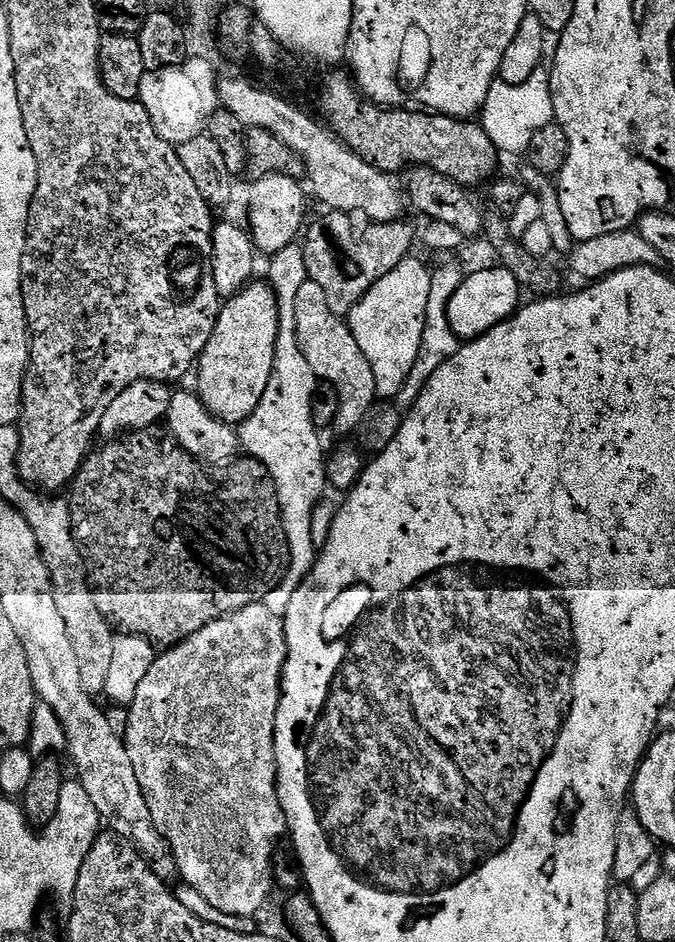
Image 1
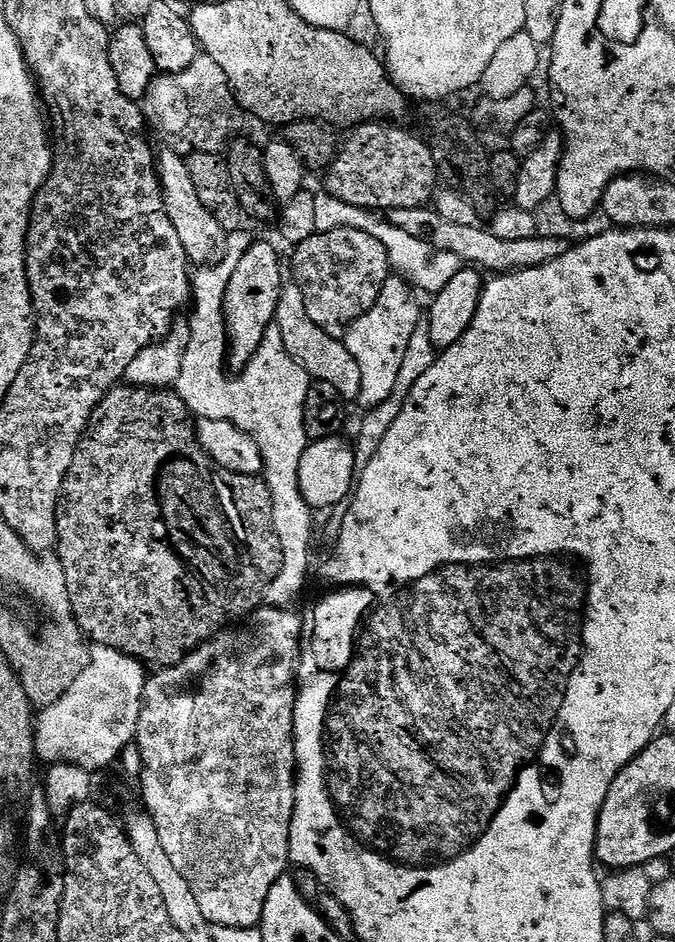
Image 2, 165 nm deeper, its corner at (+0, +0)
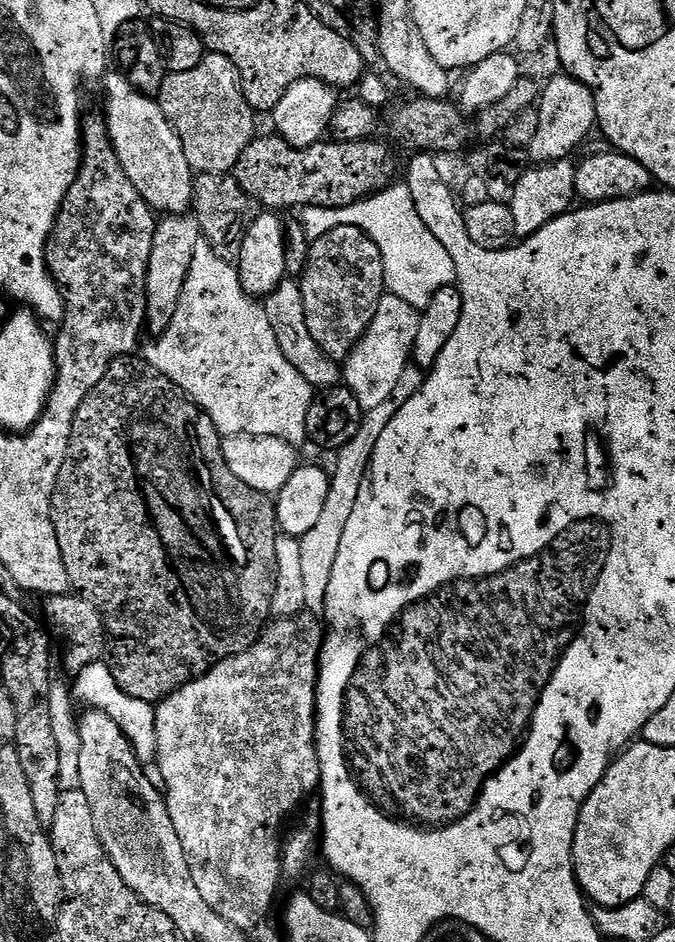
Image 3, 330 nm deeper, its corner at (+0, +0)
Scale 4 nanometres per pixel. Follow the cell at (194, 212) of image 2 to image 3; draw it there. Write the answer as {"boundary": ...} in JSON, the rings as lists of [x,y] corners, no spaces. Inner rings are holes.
{"boundary":[[[109,71],[103,77],[102,83],[104,83],[104,92],[108,95],[108,112],[106,111],[108,136],[126,174],[140,191],[141,200],[146,201],[153,210],[165,208],[163,211],[168,214],[187,213],[194,204],[194,169],[186,158],[186,150],[182,146],[174,126],[170,126],[166,114],[162,114],[159,103],[153,97],[142,95],[128,81],[128,77],[124,75],[123,71]]]}

